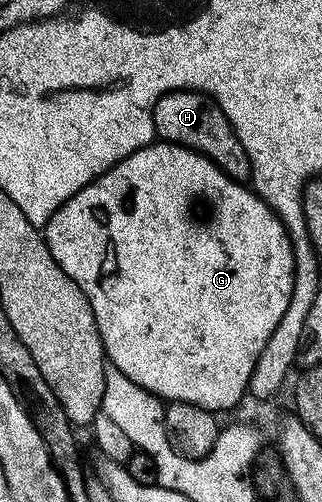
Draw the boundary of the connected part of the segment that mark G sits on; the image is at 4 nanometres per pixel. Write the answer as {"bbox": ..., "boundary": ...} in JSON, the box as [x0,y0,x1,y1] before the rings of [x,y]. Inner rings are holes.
{"bbox":[44,140,294,412],"boundary":[[[155,140],[149,146],[132,152],[106,170],[99,178],[89,182],[83,190],[76,192],[47,220],[44,237],[52,260],[60,264],[62,271],[84,292],[92,312],[96,316],[98,331],[102,337],[102,347],[106,350],[109,365],[120,368],[128,380],[140,384],[148,392],[167,403],[187,402],[211,412],[233,411],[238,401],[250,390],[250,377],[260,360],[260,352],[268,344],[280,316],[288,312],[294,287],[294,246],[290,243],[290,233],[272,212],[264,199],[259,198],[249,185],[235,182],[210,158],[180,146],[177,142]]]}

